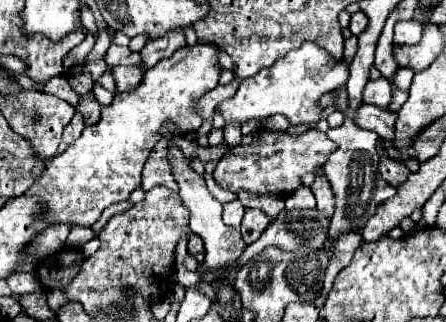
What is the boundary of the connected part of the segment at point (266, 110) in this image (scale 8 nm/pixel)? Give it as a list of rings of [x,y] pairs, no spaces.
[[[306,42],[298,50],[292,50],[284,58],[276,60],[272,66],[262,68],[252,78],[242,80],[238,92],[230,100],[220,102],[216,106],[216,112],[222,114],[226,124],[230,124],[232,120],[244,124],[252,118],[264,120],[272,114],[284,114],[290,126],[312,126],[324,114],[320,98],[326,92],[344,86],[346,78],[348,66],[344,62],[334,62],[322,48],[314,46],[312,42]]]

